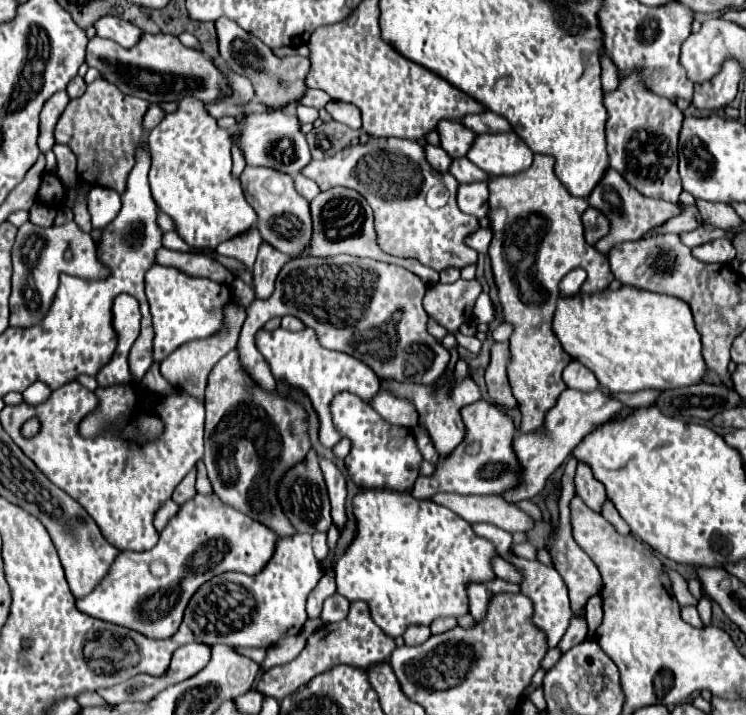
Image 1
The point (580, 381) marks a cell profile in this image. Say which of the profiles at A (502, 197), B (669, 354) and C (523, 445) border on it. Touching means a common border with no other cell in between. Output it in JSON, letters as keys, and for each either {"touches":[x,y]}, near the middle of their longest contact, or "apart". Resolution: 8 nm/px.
{"A":{"touches":[562,372]},"B":{"touches":[588,369]},"C":{"touches":[582,391]}}

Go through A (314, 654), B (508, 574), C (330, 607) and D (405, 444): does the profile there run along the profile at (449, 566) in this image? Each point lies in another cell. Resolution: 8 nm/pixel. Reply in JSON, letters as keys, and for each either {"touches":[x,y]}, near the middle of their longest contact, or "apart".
{"A":{"touches":[372,618]},"B":{"touches":[492,566]},"C":{"touches":[343,596]},"D":{"touches":[384,490]}}

